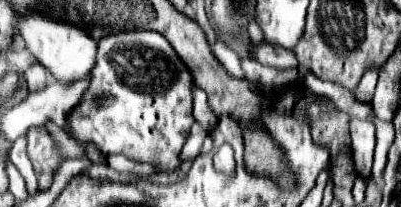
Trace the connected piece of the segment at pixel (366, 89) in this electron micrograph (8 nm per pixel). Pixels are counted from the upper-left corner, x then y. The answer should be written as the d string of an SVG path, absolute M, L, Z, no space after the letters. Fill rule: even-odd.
M367 71L367 75L363 75L359 87L357 87L357 101L359 103L369 103L371 97L373 97L373 91L375 91L375 83L377 83L377 77L375 71Z

